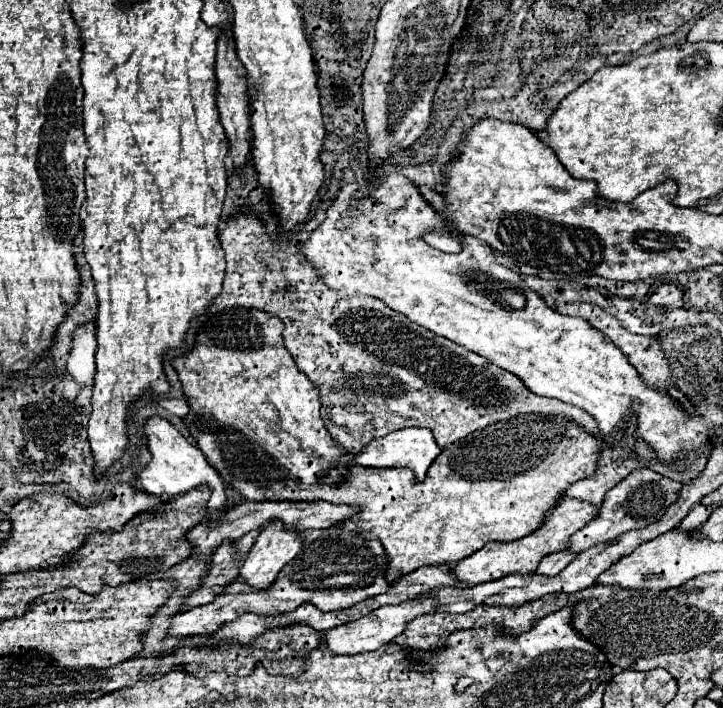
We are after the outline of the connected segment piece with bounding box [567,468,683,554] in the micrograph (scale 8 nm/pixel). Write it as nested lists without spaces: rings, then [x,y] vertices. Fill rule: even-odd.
[[[639,468],[639,470],[631,472],[623,482],[619,482],[617,486],[613,486],[605,494],[605,500],[603,500],[603,504],[599,508],[597,518],[587,522],[581,530],[577,530],[573,534],[573,538],[569,540],[567,550],[573,552],[573,554],[579,554],[579,552],[585,552],[587,548],[593,548],[597,544],[615,542],[627,530],[645,528],[645,526],[657,522],[657,518],[661,518],[661,514],[665,514],[665,510],[677,500],[677,494],[679,494],[681,486],[683,484],[673,482],[673,480],[653,472],[651,468]]]

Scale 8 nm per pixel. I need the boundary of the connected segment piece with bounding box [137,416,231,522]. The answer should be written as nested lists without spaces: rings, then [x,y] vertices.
[[[155,416],[151,418],[147,424],[145,424],[145,434],[149,436],[149,450],[153,454],[153,460],[145,466],[145,470],[141,470],[137,474],[139,482],[141,482],[141,488],[153,496],[159,496],[161,500],[167,500],[167,498],[173,498],[173,496],[179,496],[179,494],[185,494],[193,488],[199,488],[203,484],[209,486],[211,490],[211,498],[207,502],[207,522],[217,522],[225,516],[225,512],[231,508],[229,504],[229,498],[225,494],[225,484],[221,480],[221,476],[217,474],[217,470],[207,462],[205,454],[193,446],[191,442],[187,442],[187,438],[171,424],[167,422],[165,418],[161,416]]]

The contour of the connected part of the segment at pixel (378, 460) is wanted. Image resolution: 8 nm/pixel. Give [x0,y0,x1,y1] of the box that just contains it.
[349,428,441,482]

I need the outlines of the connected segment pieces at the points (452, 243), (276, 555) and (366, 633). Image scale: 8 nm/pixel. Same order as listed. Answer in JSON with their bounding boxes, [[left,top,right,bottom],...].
[[425,232,459,252],[239,522,303,590],[319,598,435,654]]

